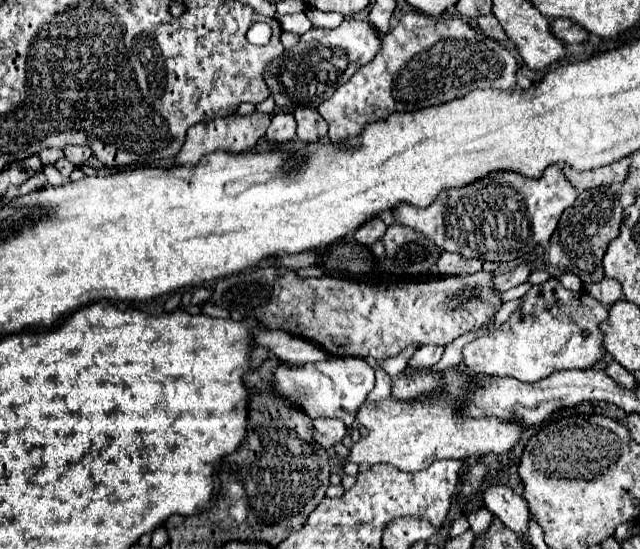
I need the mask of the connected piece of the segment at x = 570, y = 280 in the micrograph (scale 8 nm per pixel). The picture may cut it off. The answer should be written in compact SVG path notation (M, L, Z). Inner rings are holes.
M565 273L565 275L561 275L559 281L563 283L563 287L567 287L567 289L571 289L571 291L575 291L575 293L579 293L579 291L583 289L583 283L581 283L573 273Z

